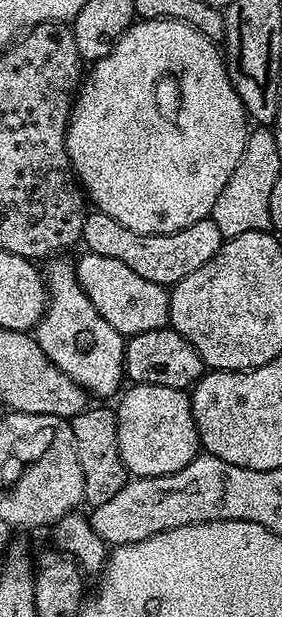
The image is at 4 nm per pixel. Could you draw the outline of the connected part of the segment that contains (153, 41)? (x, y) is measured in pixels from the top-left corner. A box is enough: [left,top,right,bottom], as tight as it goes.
[65,19,251,234]

